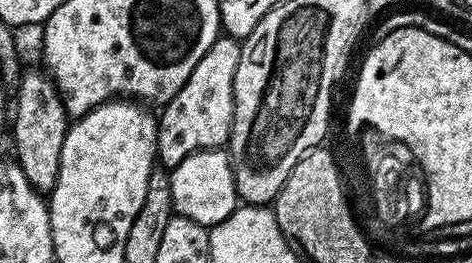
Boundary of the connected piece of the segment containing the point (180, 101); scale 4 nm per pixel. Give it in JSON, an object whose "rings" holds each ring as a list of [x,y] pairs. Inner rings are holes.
{"rings":[[[219,37],[212,49],[200,57],[196,69],[192,69],[192,77],[184,81],[184,89],[161,108],[156,133],[156,159],[161,166],[163,163],[166,169],[172,169],[180,165],[184,157],[192,157],[192,153],[216,151],[229,144],[234,120],[234,78],[241,52],[239,40]]]}

